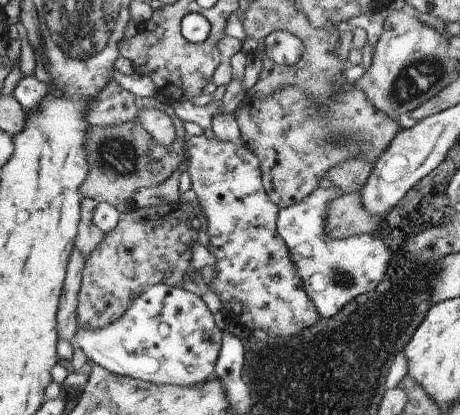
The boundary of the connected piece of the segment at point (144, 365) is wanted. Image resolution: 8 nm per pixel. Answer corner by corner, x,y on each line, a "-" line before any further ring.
159,284
135,297
129,309
111,325
103,329
78,327
74,336
88,361
109,373
145,383
195,387
214,378
222,334
199,296

